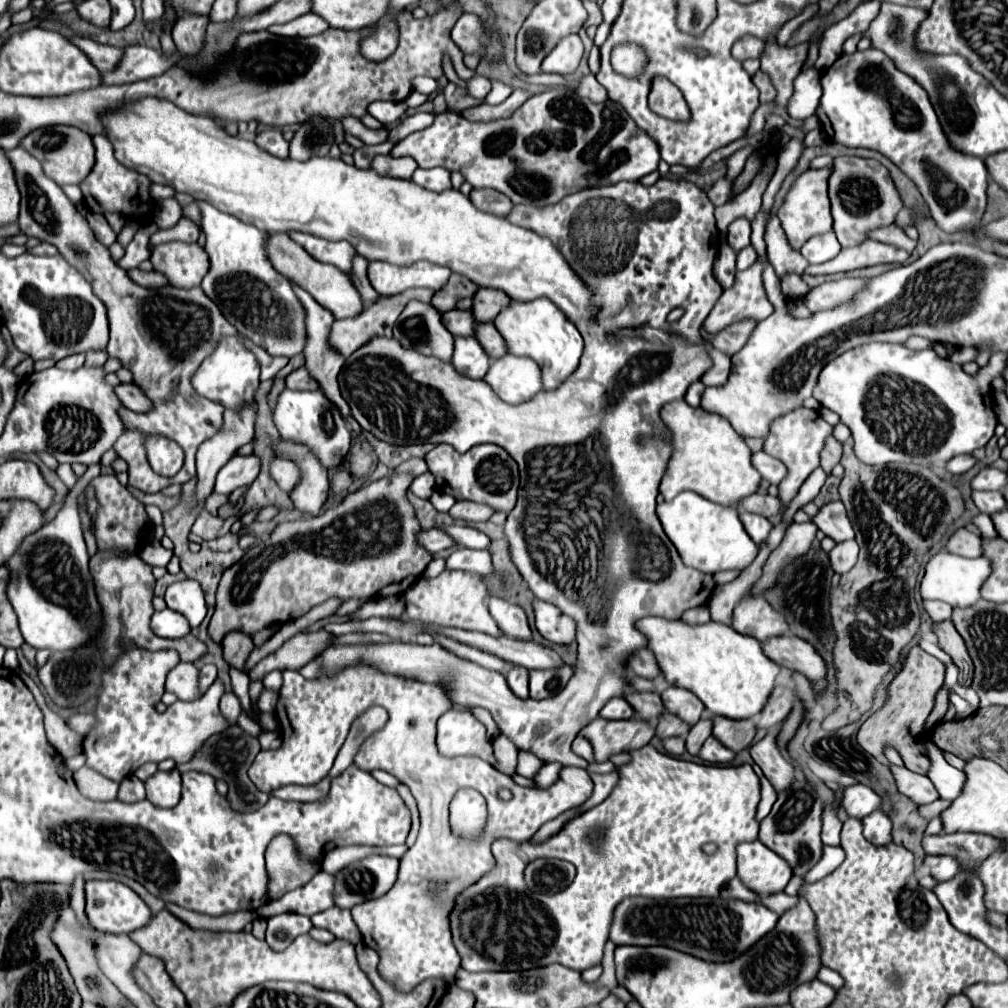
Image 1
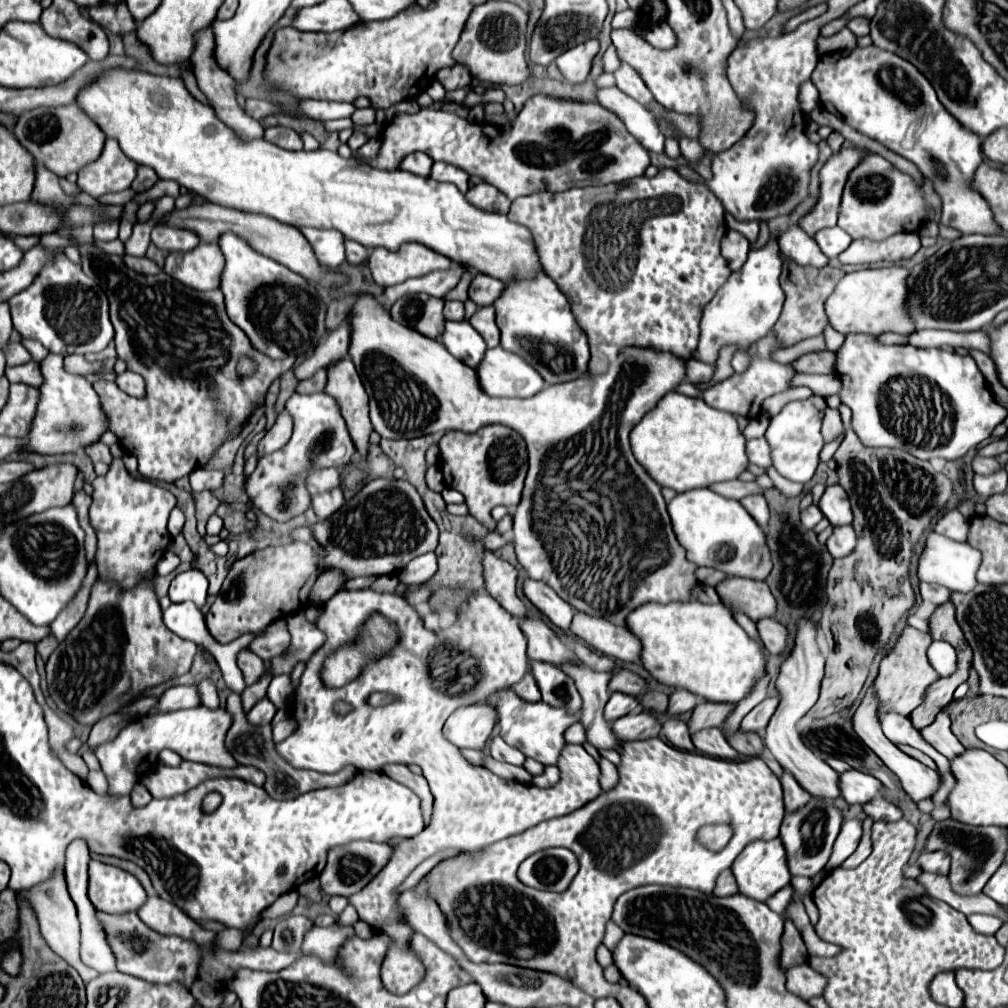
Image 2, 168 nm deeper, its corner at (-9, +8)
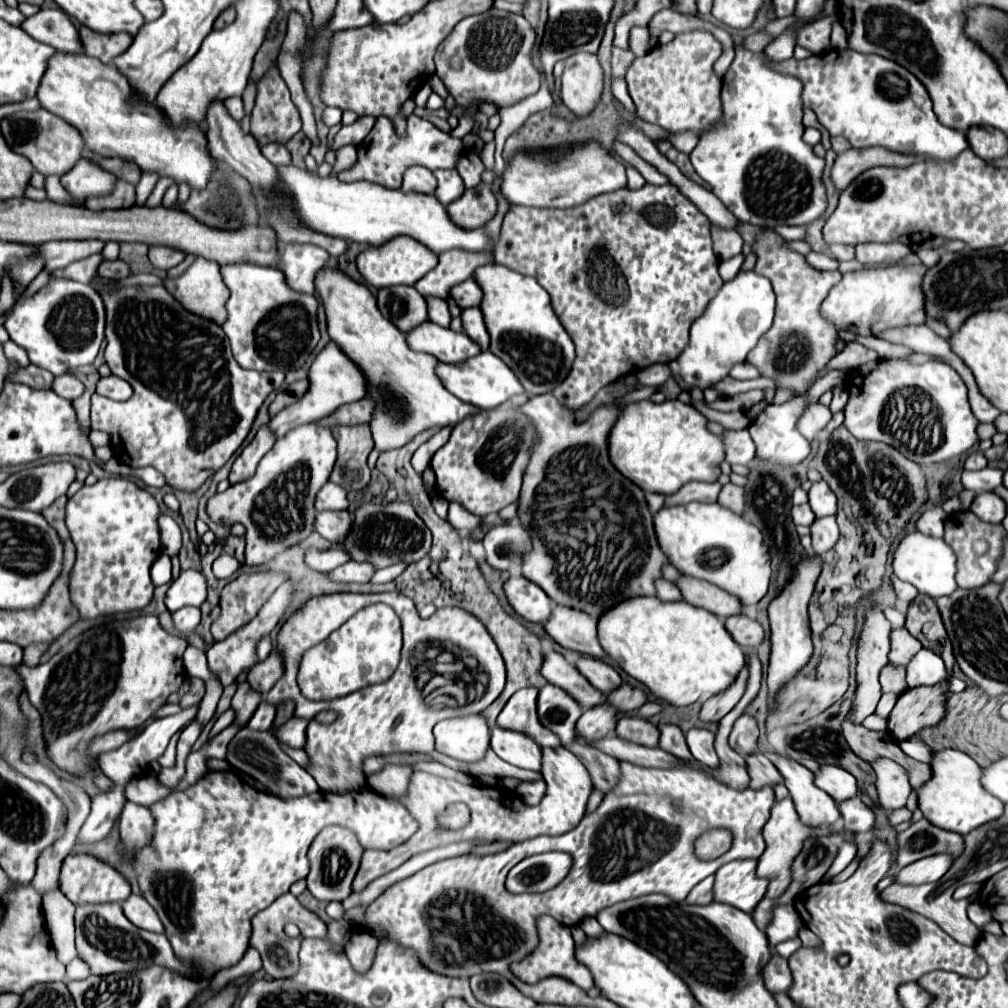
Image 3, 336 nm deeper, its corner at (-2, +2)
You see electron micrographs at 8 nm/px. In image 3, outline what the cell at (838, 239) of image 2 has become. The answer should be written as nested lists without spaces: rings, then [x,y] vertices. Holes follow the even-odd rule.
[[[835,244],[831,246],[833,254],[837,260],[853,260],[855,258],[855,246],[845,246],[845,244]]]

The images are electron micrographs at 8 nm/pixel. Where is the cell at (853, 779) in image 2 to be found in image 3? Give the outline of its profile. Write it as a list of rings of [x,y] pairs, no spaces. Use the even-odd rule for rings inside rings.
[[[823,764],[815,774],[815,786],[825,790],[831,798],[835,798],[835,802],[843,802],[857,794],[855,778],[839,766]]]

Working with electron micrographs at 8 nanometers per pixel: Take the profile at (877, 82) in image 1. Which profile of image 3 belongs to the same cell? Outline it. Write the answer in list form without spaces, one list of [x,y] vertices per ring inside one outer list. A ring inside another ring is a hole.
[[[829,50],[817,56],[809,56],[805,60],[791,58],[775,62],[775,68],[783,70],[783,74],[795,74],[795,78],[803,82],[803,94],[801,94],[803,108],[811,108],[831,136],[845,136],[853,148],[883,146],[893,152],[915,154],[923,158],[931,156],[935,160],[953,160],[959,152],[967,148],[967,138],[963,132],[951,130],[937,120],[925,86],[909,70],[895,64],[893,60],[887,60],[877,54]]]

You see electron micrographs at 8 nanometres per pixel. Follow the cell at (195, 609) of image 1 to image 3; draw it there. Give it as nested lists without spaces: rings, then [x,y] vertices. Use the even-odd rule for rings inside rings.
[[[185,570],[167,590],[165,604],[169,612],[175,612],[183,606],[201,606],[205,598],[207,598],[207,580],[203,578],[203,572]]]

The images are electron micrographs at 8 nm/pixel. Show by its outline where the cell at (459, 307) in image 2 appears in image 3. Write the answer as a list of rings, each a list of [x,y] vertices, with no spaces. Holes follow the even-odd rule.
[[[425,298],[425,300],[427,300],[427,318],[429,318],[429,322],[435,322],[435,324],[447,328],[449,322],[451,322],[447,300],[443,300],[443,298]]]

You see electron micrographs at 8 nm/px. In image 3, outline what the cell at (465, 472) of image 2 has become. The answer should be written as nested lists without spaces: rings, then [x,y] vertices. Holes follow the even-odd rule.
[[[519,394],[519,398],[509,398],[503,406],[473,414],[453,428],[449,442],[431,460],[439,496],[457,500],[475,516],[497,514],[507,506],[507,500],[515,502],[519,498],[523,474],[531,458],[529,448],[535,442],[535,428],[519,410],[527,400],[527,394]]]

